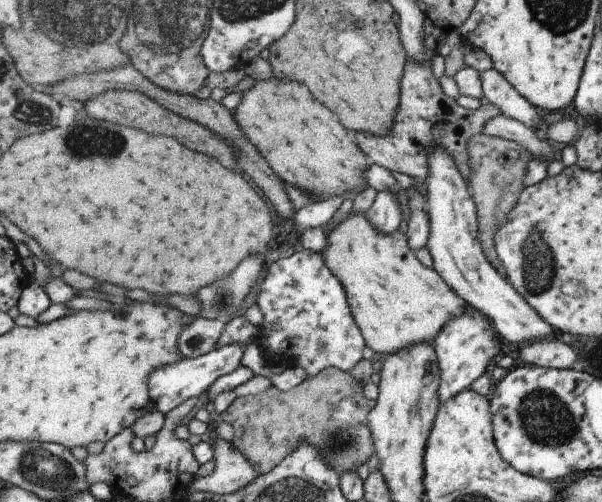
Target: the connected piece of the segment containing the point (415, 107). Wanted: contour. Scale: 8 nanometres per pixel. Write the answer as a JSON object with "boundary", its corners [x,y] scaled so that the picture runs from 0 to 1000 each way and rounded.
{"boundary":[[[676,120],[676,141],[669,149],[666,165],[666,209],[656,249],[650,265],[643,269],[613,269],[613,265],[586,265],[596,293],[621,327],[635,331],[646,341],[659,341],[679,353],[701,359],[713,357],[713,309],[716,289],[726,285],[736,289],[752,313],[762,333],[762,345],[771,359],[779,357],[779,321],[776,321],[776,277],[786,277],[789,269],[802,267],[802,249],[816,233],[831,229],[827,215],[816,205],[799,207],[792,217],[777,219],[762,213],[757,199],[743,193],[733,177],[733,165],[719,149],[719,122]]]}

